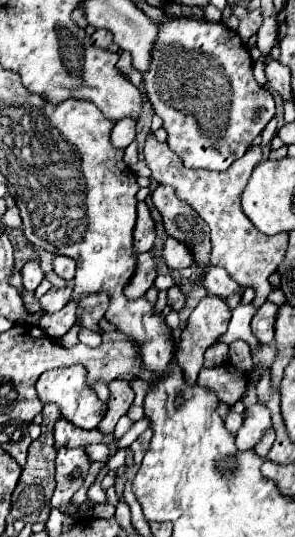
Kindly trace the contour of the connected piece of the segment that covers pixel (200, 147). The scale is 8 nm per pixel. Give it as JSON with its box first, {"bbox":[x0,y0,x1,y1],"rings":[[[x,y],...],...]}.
{"bbox":[143,17,275,171],"rings":[[[175,17],[159,23],[159,37],[151,51],[151,67],[143,73],[143,85],[147,101],[155,115],[163,119],[167,131],[167,143],[187,167],[225,171],[237,161],[251,145],[251,141],[263,131],[263,127],[275,115],[275,101],[271,91],[261,87],[253,77],[253,61],[249,49],[241,37],[223,23],[211,23],[205,19]]]}

